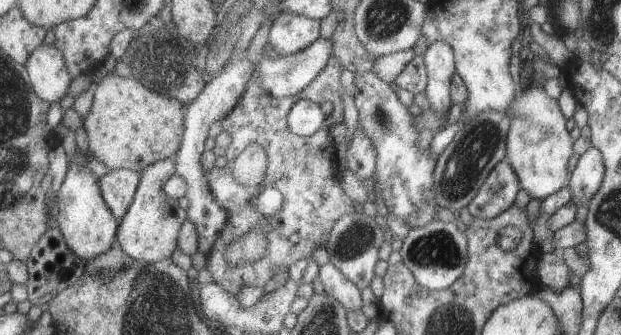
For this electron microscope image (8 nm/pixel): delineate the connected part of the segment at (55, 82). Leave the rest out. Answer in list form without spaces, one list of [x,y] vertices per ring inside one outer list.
[[[54,44],[41,46],[26,65],[29,68],[35,91],[43,100],[61,102],[73,84],[63,50]]]

